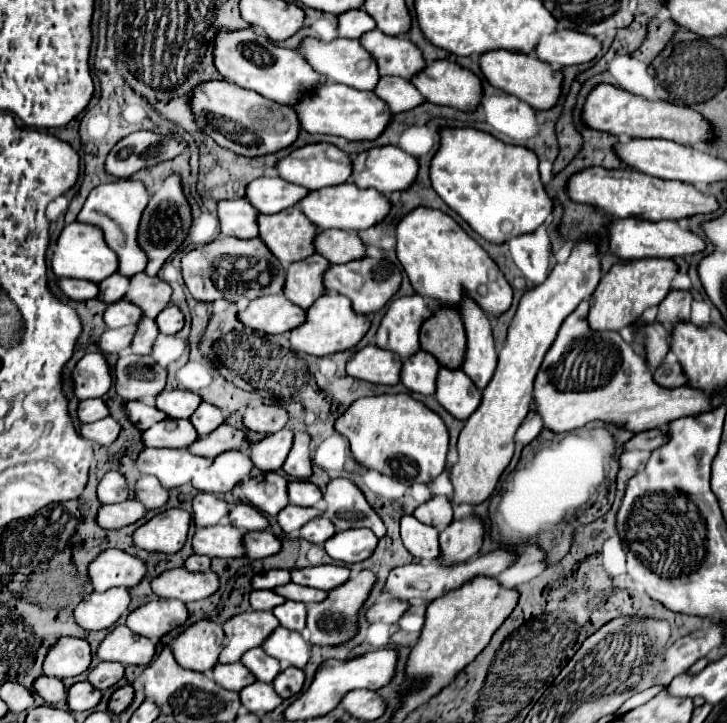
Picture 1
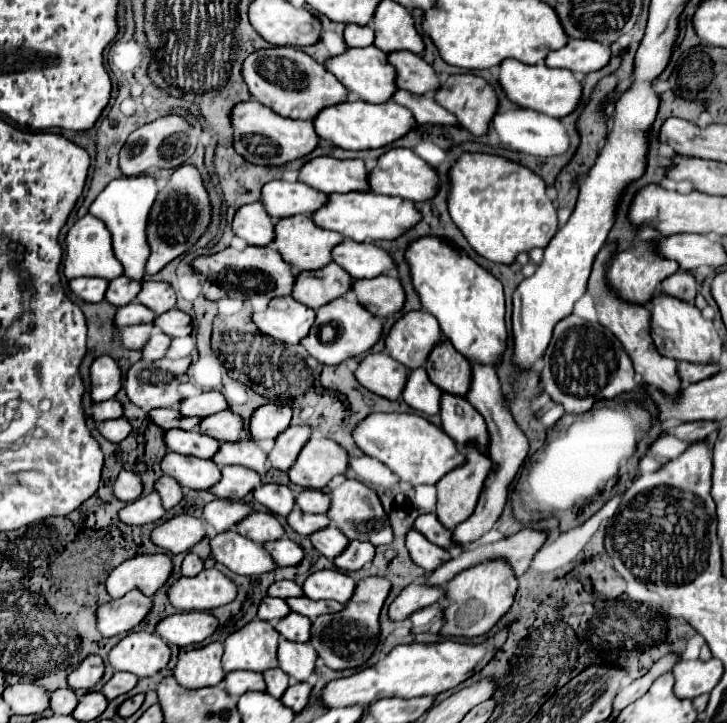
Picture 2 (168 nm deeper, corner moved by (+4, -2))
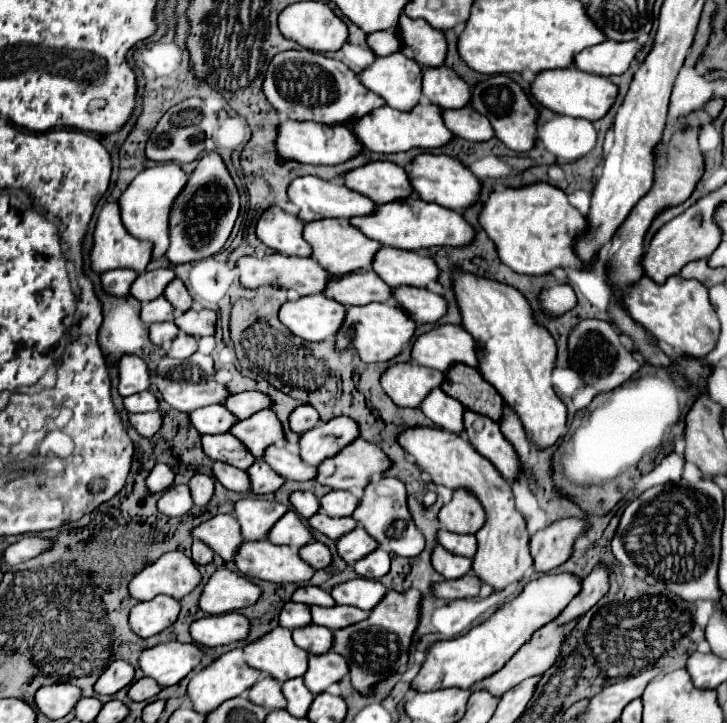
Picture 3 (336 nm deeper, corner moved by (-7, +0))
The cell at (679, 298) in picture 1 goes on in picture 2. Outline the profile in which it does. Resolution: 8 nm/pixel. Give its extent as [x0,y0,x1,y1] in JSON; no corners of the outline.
[661,269,697,301]

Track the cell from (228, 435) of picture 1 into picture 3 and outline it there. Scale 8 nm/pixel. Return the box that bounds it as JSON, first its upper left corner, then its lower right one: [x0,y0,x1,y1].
[260,445,316,481]

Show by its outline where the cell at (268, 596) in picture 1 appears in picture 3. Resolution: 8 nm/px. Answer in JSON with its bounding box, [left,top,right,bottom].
[280,601,312,629]

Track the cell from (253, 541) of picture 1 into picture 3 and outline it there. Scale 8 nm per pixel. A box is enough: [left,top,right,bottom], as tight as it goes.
[298,541,332,569]

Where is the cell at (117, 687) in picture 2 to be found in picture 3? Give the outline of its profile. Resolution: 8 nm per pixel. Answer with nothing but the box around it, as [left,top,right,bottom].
[128,677,162,701]

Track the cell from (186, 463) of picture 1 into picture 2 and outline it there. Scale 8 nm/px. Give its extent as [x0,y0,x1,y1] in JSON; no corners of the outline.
[161,451,221,489]

